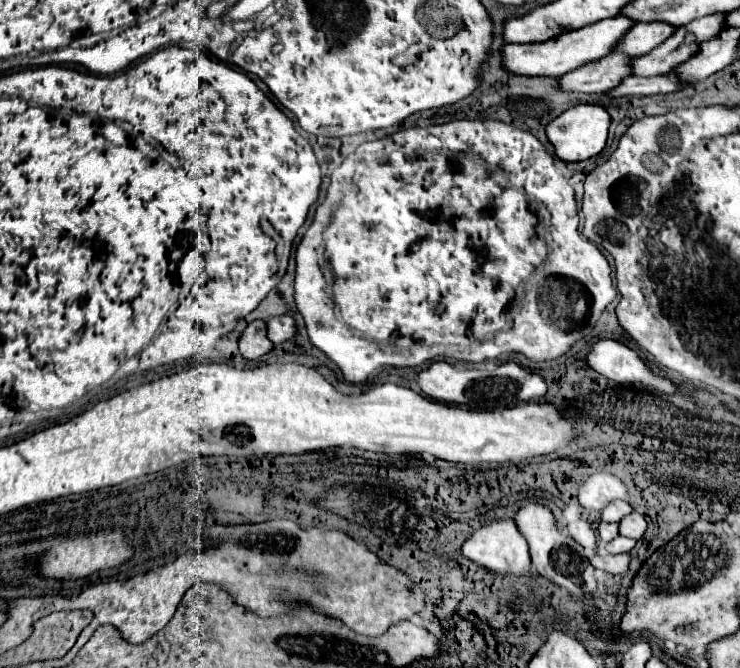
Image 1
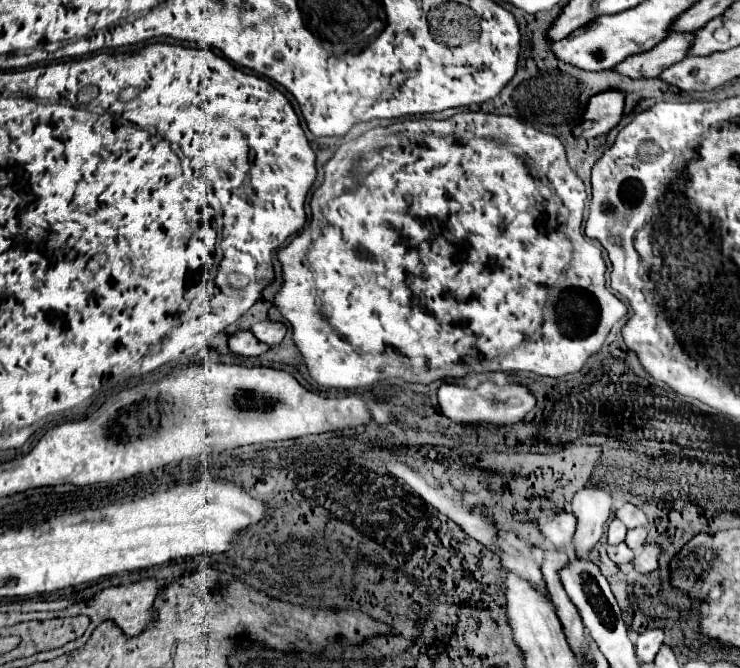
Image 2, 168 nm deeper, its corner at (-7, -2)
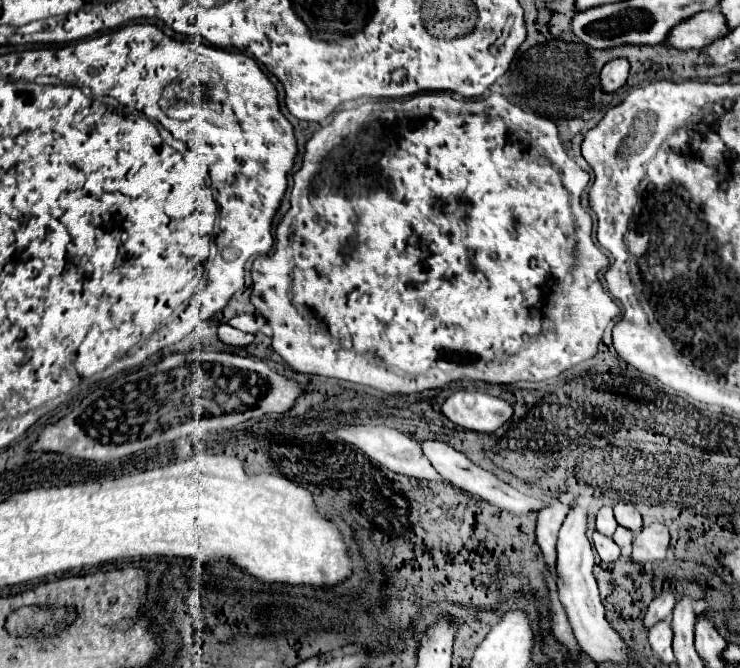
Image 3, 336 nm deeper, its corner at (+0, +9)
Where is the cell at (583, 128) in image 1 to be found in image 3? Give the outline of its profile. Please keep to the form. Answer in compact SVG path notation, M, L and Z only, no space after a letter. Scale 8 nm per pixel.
M621 58L611 60L601 70L601 88L605 92L613 92L625 84L627 76L629 76L629 62Z

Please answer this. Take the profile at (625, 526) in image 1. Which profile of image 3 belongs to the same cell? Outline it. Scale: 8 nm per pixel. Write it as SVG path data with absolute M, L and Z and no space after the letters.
M617 526L617 530L615 530L615 534L613 534L613 540L615 540L615 544L619 544L621 548L629 548L631 546L631 540L633 540L633 532L631 530L627 530L627 528L623 528L623 526Z

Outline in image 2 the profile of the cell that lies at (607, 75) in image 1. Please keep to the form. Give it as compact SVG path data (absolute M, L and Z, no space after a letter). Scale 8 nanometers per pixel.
M670 33L664 41L652 47L652 51L630 55L622 63L618 63L612 71L624 77L632 77L632 79L658 77L666 67L686 57L692 39L694 39L694 33Z

